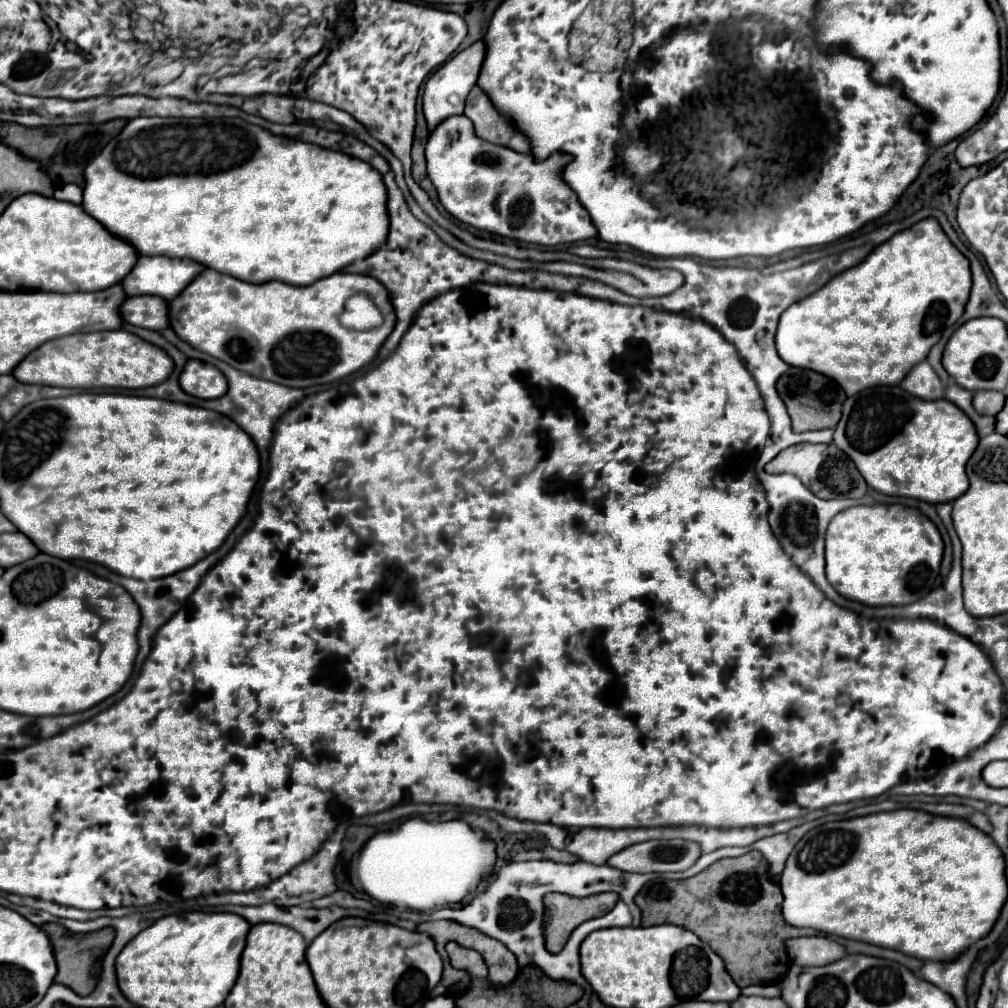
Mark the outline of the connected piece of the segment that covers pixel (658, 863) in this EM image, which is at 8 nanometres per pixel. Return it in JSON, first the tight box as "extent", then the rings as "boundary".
{"extent":[606,839,700,873],"boundary":[[[684,839],[644,841],[614,853],[606,865],[624,873],[684,871],[700,857],[698,845]]]}

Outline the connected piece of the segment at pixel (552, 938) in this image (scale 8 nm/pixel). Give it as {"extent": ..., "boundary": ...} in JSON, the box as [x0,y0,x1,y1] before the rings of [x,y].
{"extent":[544,893,618,953],"boundary":[[[548,893],[544,895],[544,943],[550,953],[558,953],[570,933],[584,921],[606,915],[618,901],[616,893],[598,893],[584,899]]]}

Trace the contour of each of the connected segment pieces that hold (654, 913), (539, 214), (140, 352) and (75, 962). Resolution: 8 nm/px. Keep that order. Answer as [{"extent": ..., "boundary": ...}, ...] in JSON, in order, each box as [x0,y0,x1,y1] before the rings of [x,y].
[{"extent":[638,851,806,987],"boundary":[[[750,851],[754,859],[720,859],[714,863],[714,871],[704,869],[702,873],[684,881],[654,881],[648,883],[642,893],[638,893],[638,907],[642,909],[642,925],[674,923],[696,933],[704,943],[708,943],[724,961],[726,971],[730,971],[738,987],[766,985],[784,975],[790,967],[788,955],[784,951],[786,937],[800,937],[806,929],[788,927],[782,917],[782,893],[776,883],[768,877],[768,863],[758,851]]]},{"extent":[426,115,596,245],"boundary":[[[464,115],[450,117],[442,121],[434,133],[430,133],[426,143],[426,171],[436,187],[438,199],[452,217],[458,221],[472,225],[474,229],[488,231],[492,235],[500,235],[506,239],[514,239],[520,243],[534,245],[562,245],[576,243],[596,237],[596,227],[586,213],[586,209],[578,203],[574,191],[562,183],[562,167],[570,161],[566,153],[554,153],[546,161],[536,163],[532,155],[518,155],[506,147],[494,147],[492,143],[482,143],[482,139],[474,139],[474,131],[470,131],[470,119]]]},{"extent":[12,331,174,389],"boundary":[[[94,331],[74,333],[52,339],[32,351],[12,375],[28,385],[50,385],[50,387],[120,387],[120,389],[142,389],[152,387],[168,379],[174,369],[174,361],[160,347],[126,331]]]},{"extent":[42,923,114,995],"boundary":[[[46,923],[46,925],[42,925],[42,929],[48,933],[52,947],[54,947],[54,955],[56,955],[58,973],[56,973],[54,981],[70,987],[78,995],[90,995],[92,989],[96,987],[96,981],[98,981],[96,977],[92,977],[92,967],[96,963],[96,955],[98,955],[98,963],[100,963],[104,959],[106,951],[110,949],[112,941],[114,941],[114,931],[112,929],[100,929],[100,931],[94,931],[88,935],[72,935],[66,927],[62,927],[58,923]]]}]

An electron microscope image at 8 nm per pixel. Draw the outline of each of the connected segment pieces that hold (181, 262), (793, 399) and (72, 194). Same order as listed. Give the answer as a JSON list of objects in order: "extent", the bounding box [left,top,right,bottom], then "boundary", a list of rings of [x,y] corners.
[{"extent":[122,257,202,299],"boundary":[[[138,257],[134,269],[122,281],[126,295],[157,295],[174,299],[202,265],[186,259],[172,257]]]},{"extent":[778,367,846,433],"boundary":[[[790,367],[790,371],[782,375],[782,379],[778,381],[778,393],[792,417],[792,429],[796,433],[836,427],[842,413],[842,403],[846,399],[844,391],[838,385],[834,385],[828,377],[798,367]]]},{"extent":[54,185,82,205],"boundary":[[[62,185],[54,191],[54,199],[58,201],[70,201],[80,205],[82,203],[82,189],[78,189],[76,185]]]}]

